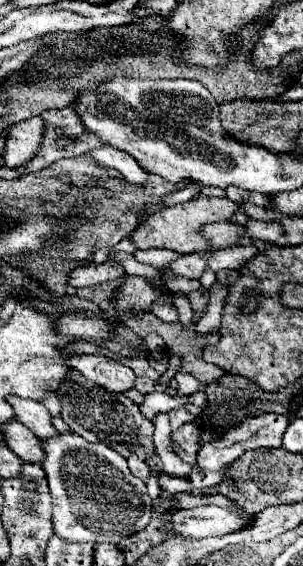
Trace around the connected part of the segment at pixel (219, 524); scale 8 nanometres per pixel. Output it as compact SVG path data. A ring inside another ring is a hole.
M199 506L191 510L177 510L171 514L177 536L203 540L209 536L225 536L247 526L249 518L223 510L219 506Z

